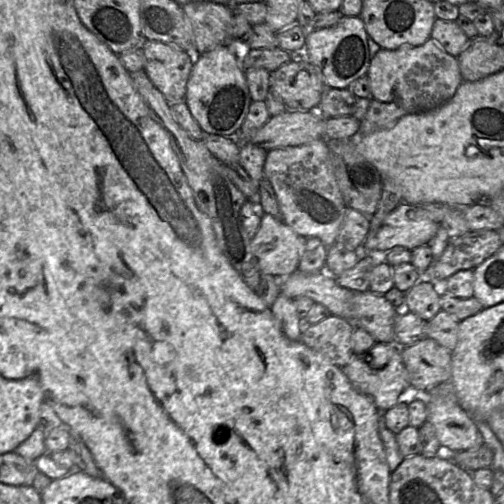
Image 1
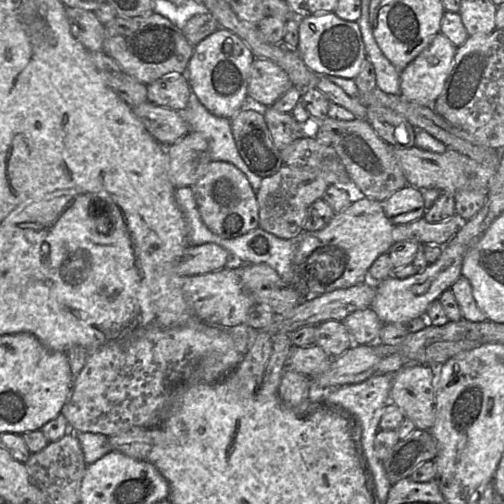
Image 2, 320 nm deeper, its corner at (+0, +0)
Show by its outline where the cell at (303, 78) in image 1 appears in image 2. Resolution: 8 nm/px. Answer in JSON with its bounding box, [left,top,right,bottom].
[247,58,292,107]

